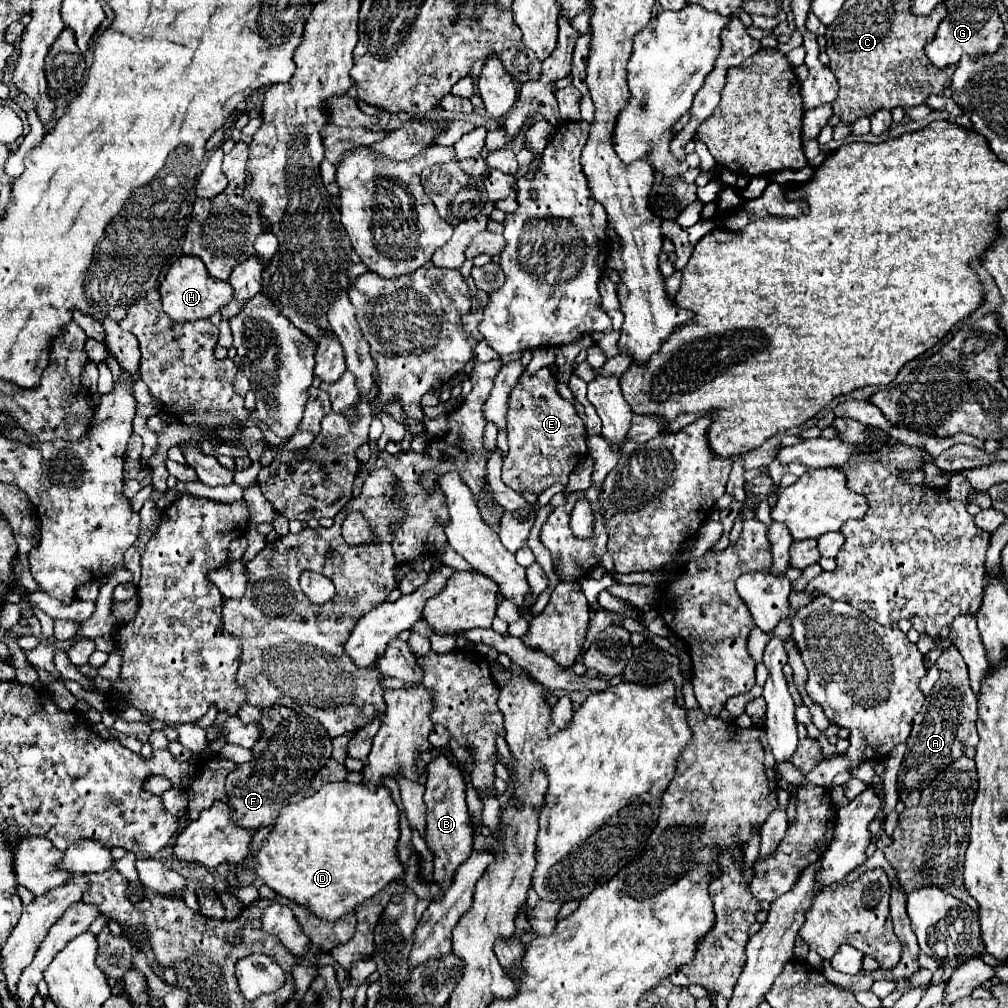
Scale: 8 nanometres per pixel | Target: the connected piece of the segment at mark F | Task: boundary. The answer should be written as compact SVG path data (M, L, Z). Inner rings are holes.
M278 705L276 709L264 709L260 725L264 733L252 747L252 761L238 765L226 777L226 803L232 809L232 823L254 831L272 825L276 813L284 805L304 799L316 771L330 759L332 753L332 739L324 733L324 727L316 719L308 715L304 717L294 709Z

